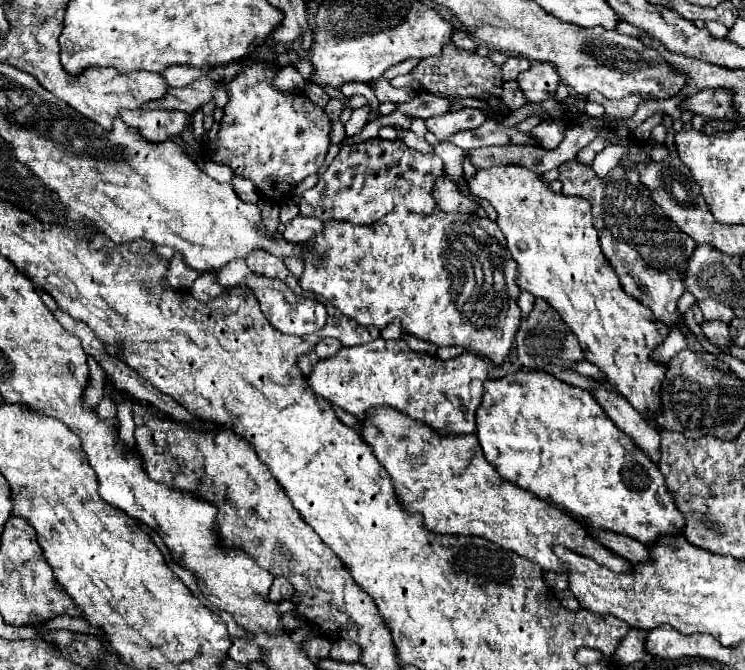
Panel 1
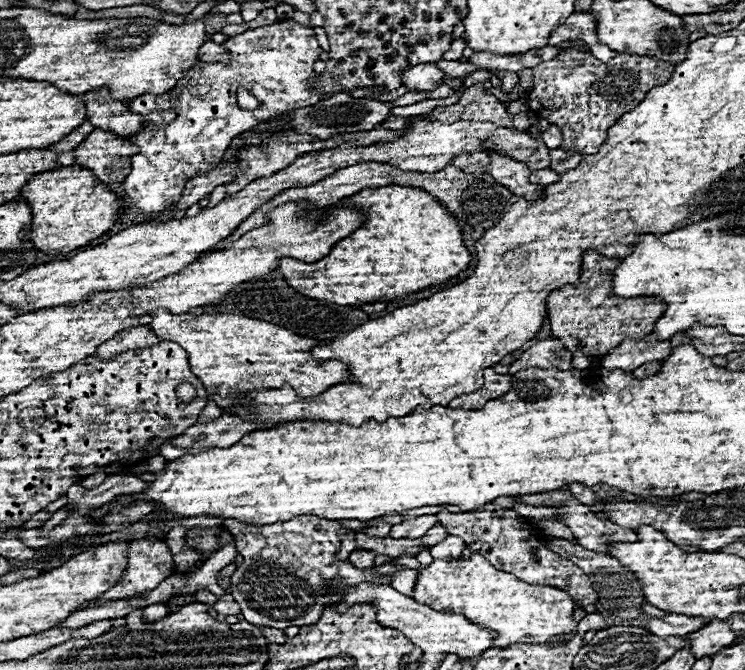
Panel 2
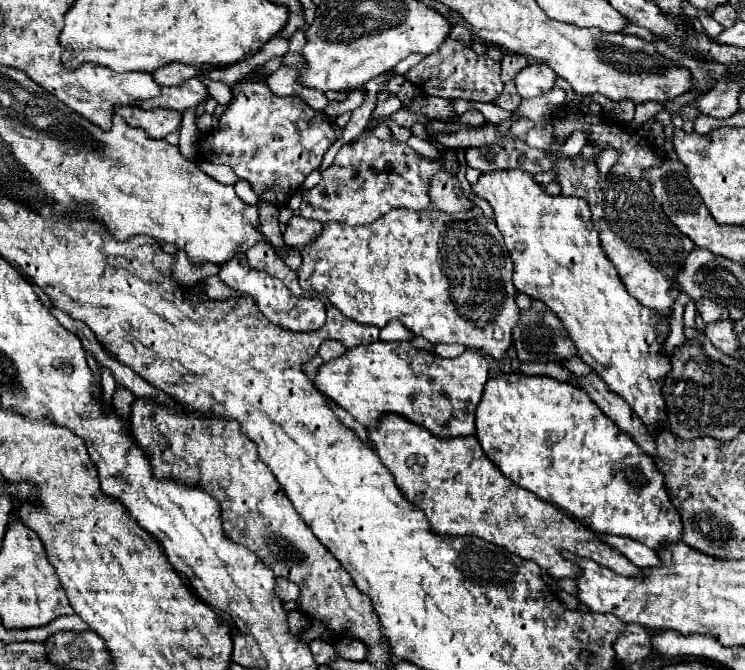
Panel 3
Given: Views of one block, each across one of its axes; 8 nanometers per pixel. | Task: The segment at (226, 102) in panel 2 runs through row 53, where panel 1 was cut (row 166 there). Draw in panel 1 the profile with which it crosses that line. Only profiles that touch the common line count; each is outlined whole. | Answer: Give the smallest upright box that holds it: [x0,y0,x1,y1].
[204,44,330,200]

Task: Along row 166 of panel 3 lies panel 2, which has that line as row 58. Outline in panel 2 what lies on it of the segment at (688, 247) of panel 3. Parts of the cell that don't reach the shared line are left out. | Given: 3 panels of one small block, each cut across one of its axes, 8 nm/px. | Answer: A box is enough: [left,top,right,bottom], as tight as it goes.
[528,44,674,154]

